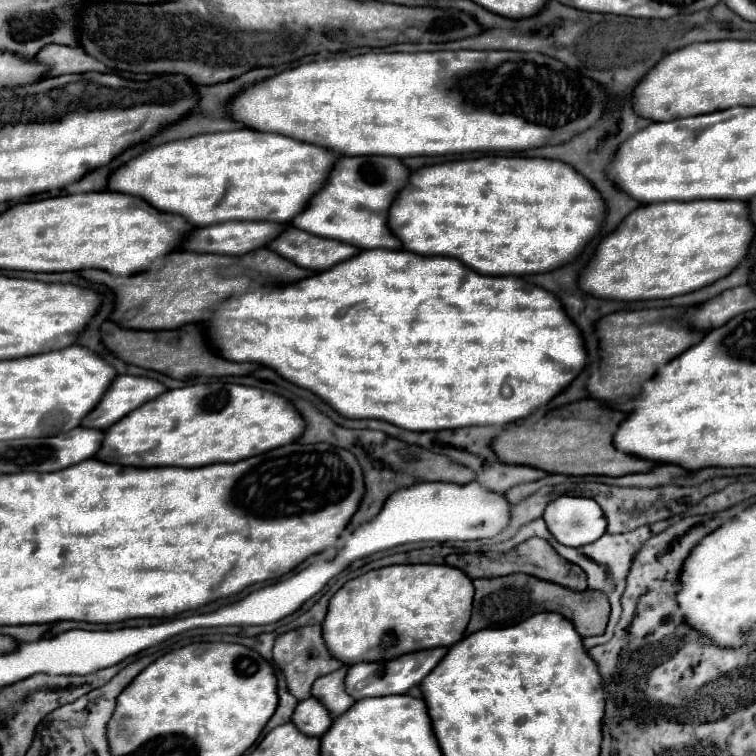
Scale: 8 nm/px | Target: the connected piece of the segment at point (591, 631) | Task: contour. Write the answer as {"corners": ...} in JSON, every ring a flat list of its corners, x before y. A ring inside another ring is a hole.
{"corners":[[515,573,515,575,495,577,495,579,475,579,473,585,475,585,473,615,465,635,471,635,487,627,509,627,543,611,555,611,565,619,569,619,581,637,593,637,593,635,605,633,607,617,609,617,609,599,603,591,585,589,579,593,579,591,563,589,549,581,535,579,525,573]]}

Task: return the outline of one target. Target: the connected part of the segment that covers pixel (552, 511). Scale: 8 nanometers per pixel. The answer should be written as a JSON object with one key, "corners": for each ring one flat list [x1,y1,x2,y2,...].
{"corners":[[557,497,547,505,543,519,551,535,567,547,589,545,607,531,601,507,587,497]]}

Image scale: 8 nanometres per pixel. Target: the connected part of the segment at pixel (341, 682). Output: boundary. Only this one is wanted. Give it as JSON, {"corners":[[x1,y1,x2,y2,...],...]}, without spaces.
{"corners":[[343,665,335,673,327,673,327,677,319,677,311,689,313,697,325,703,325,707,331,711,333,717,339,717,355,703,355,699,351,699,351,695,347,695,345,691,347,669,349,665]]}

